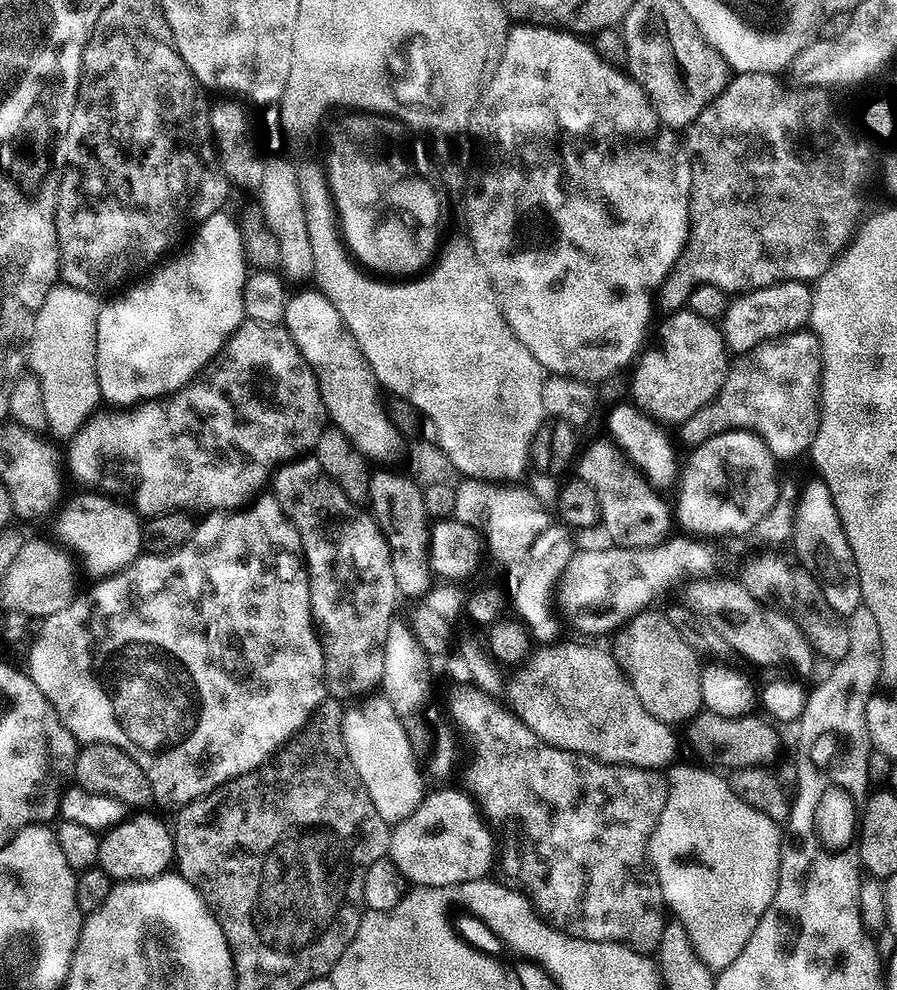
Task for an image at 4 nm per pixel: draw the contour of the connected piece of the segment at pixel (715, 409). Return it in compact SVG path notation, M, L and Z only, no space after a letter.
M801 330L791 332L789 336L780 336L776 340L768 340L764 344L760 344L756 348L752 348L749 352L737 355L734 363L728 369L728 376L724 379L724 384L720 388L720 393L706 406L702 406L702 410L698 410L690 419L685 420L679 425L680 440L684 444L688 444L689 449L697 448L702 442L706 442L710 438L714 438L723 432L753 432L758 438L762 438L762 442L770 450L770 454L776 457L777 461L792 460L795 456L800 456L809 451L814 442L814 434L818 430L818 422L820 421L820 343L818 338L810 330Z

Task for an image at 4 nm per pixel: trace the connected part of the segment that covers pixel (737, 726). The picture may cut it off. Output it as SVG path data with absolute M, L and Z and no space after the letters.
M704 710L687 725L686 731L688 731L689 742L696 747L697 754L704 759L701 761L717 760L718 763L725 764L728 770L768 768L772 766L776 755L780 752L780 736L776 733L777 725L765 720L759 720L756 714L730 720Z

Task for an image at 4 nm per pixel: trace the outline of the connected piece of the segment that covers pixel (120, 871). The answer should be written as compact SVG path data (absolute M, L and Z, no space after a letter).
M148 814L133 815L100 836L98 867L113 881L153 880L155 876L165 875L173 867L174 836L169 825L167 828L158 817L144 815Z

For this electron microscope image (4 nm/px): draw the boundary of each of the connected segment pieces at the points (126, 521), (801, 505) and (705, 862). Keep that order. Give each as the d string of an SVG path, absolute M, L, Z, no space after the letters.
M107 494L84 495L88 496L78 496L74 500L66 501L64 509L57 514L55 539L92 578L113 576L130 566L141 555L144 546L141 517L127 503Z
M813 478L805 488L799 489L792 513L791 540L796 547L799 563L820 581L820 588L824 592L828 605L839 616L846 618L862 603L858 566L854 562L850 542L842 530L842 522L834 506L832 491L828 489L824 480Z
M681 762L673 763L671 767L667 769L668 797L666 798L666 806L662 806L662 814L654 826L652 836L648 839L647 858L652 873L656 875L658 886L662 890L665 909L667 909L671 915L672 912L676 915L673 916L675 923L681 924L684 928L698 958L708 967L709 971L715 974L723 971L726 966L730 966L730 964L734 962L734 958L738 958L738 954L742 954L742 946L746 946L746 942L750 942L750 934L754 934L754 926L758 926L762 914L766 914L766 910L774 898L774 890L778 890L782 828L777 821L766 818L766 814L762 814L758 810L746 806L746 802L742 802L742 798L738 798L738 794L734 794L731 783L729 783L725 777L723 780L718 773L711 772L711 770L708 769L711 767L700 766L704 768L695 768L692 764L680 763Z

